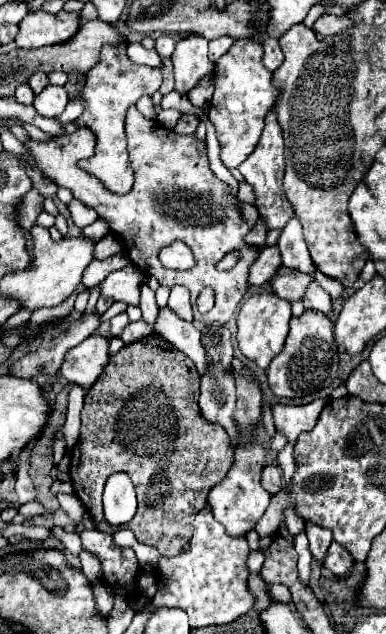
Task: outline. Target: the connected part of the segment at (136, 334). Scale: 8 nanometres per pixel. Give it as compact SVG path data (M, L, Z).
M141 319L137 322L129 322L129 324L121 330L119 338L127 345L150 335L151 332L153 332L153 328Z

